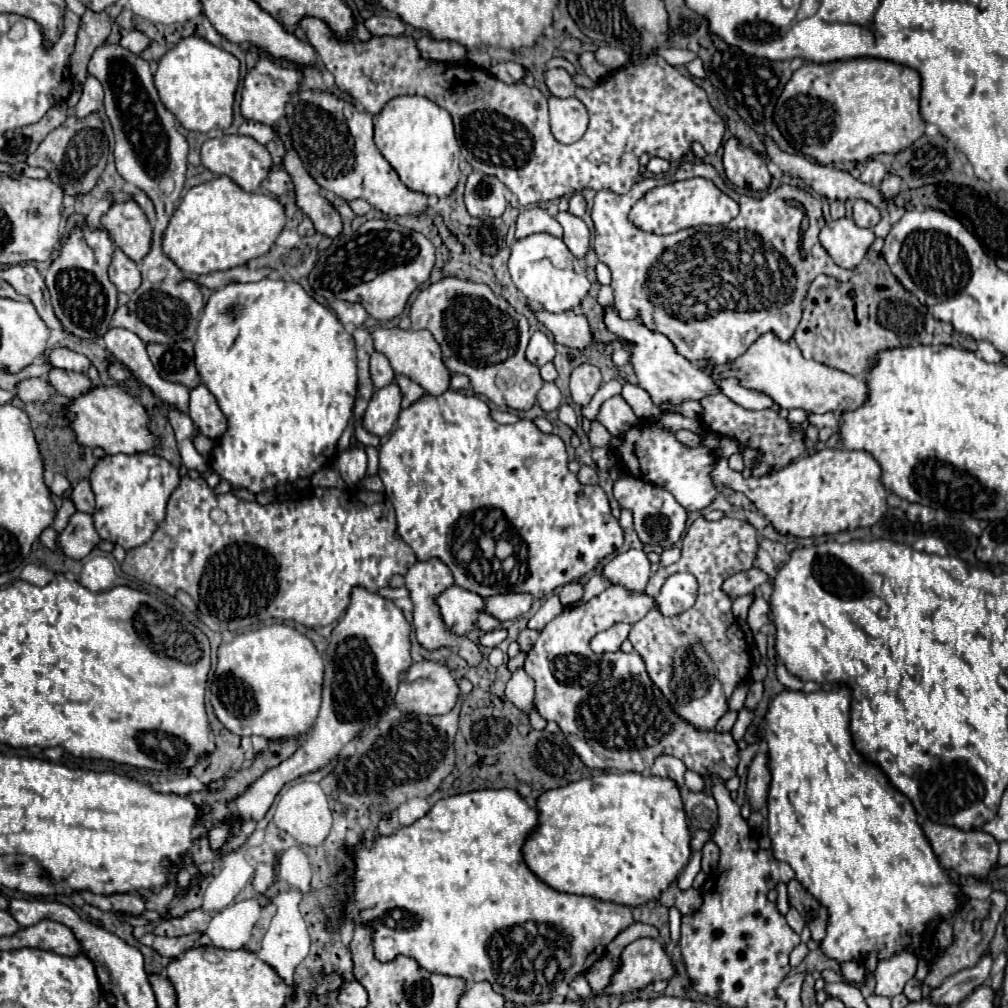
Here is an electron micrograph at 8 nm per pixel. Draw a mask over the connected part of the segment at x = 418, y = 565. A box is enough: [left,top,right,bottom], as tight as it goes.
[406,559,482,667]

